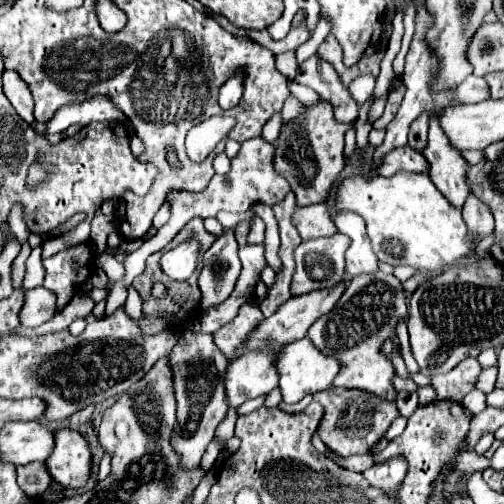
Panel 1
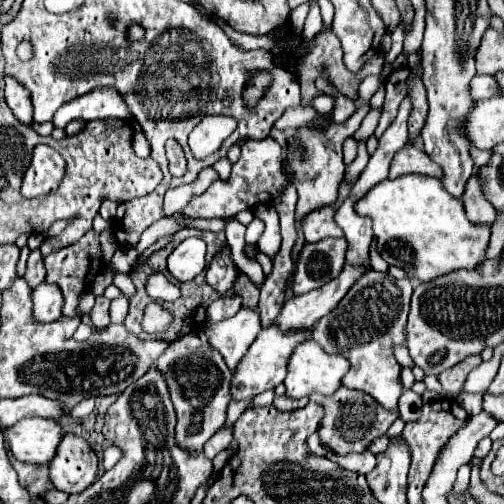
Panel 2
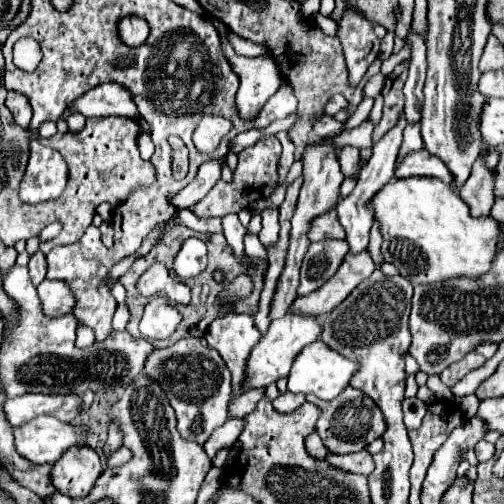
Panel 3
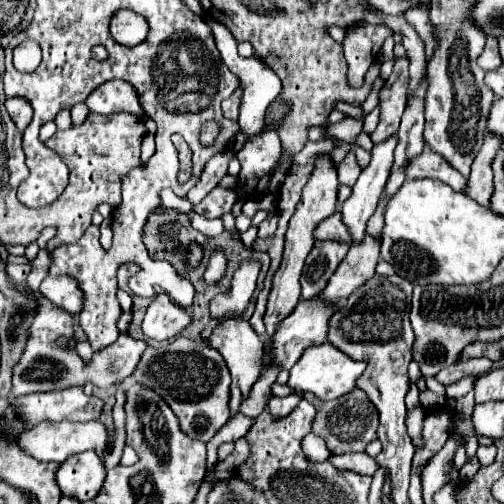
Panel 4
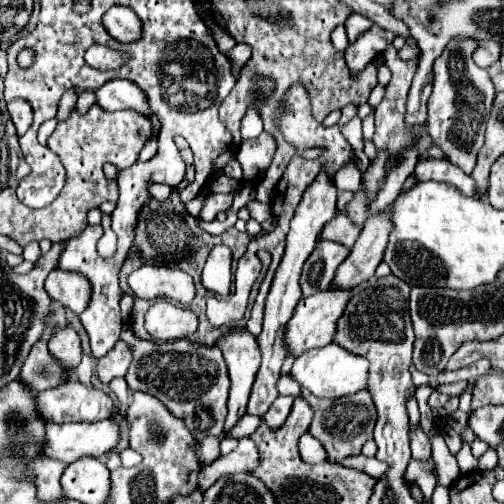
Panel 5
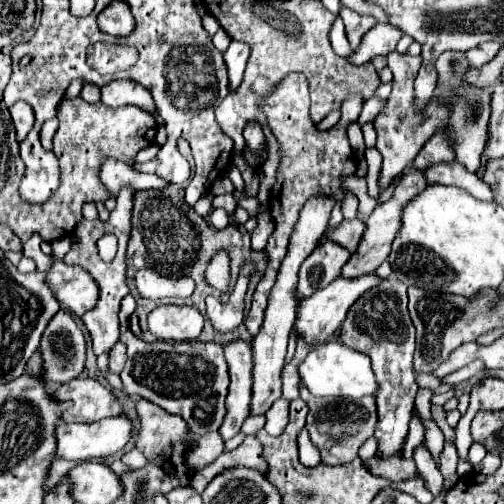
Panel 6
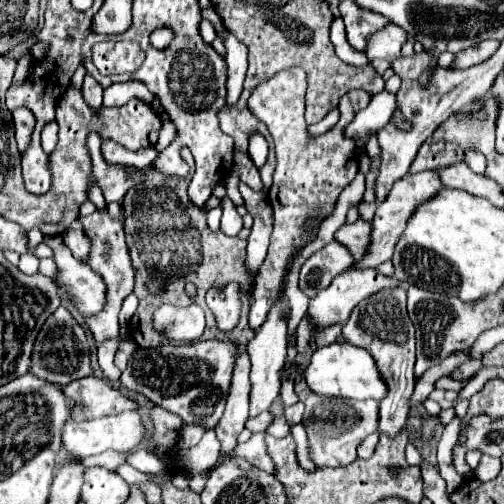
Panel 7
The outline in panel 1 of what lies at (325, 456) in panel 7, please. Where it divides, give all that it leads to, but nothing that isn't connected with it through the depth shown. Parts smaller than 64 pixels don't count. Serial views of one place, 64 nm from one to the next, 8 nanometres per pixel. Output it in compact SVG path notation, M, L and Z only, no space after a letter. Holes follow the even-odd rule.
M330 388L328 392L314 394L314 400L324 406L324 418L320 422L318 436L338 456L370 452L372 446L386 434L392 420L398 416L396 404L388 404L386 400L380 400L378 396L372 396L362 390Z

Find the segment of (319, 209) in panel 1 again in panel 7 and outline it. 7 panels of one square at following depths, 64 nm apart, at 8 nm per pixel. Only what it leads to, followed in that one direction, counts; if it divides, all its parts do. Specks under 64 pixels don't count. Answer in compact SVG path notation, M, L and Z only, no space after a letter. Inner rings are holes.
M358 218L354 224L344 224L336 232L334 238L352 252L354 262L360 262L366 256L368 246L372 242L372 224L362 220L362 218Z

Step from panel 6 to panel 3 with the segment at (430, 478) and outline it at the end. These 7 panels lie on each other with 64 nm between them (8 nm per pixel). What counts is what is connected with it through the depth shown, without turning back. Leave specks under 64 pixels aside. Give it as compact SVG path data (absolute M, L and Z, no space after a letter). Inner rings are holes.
M406 398L404 400L404 424L408 430L416 430L422 424L422 418L426 414L426 404L420 398Z

